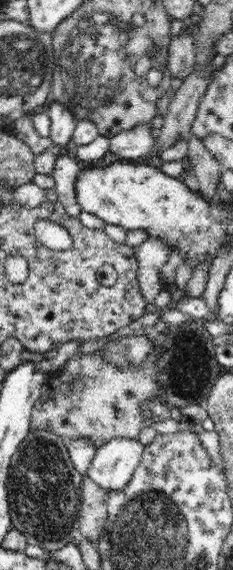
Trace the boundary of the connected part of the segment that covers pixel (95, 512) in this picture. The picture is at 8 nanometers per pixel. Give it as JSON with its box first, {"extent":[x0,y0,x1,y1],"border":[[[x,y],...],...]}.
{"extent":[79,476,107,543],"border":[[[88,476],[82,478],[79,530],[83,537],[97,543],[107,520],[107,491]]]}

